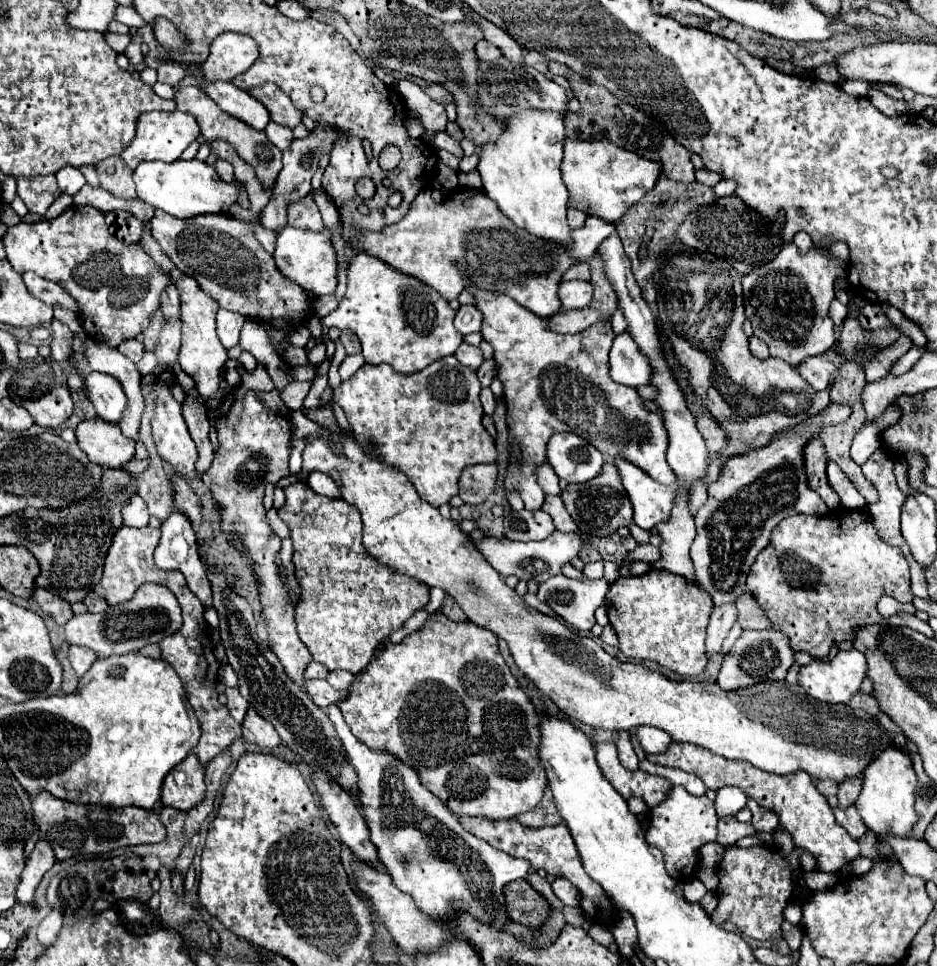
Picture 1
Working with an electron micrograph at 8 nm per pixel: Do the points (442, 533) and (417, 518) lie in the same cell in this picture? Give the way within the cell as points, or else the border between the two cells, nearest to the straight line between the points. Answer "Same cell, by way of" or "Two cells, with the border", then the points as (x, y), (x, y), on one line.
Same cell, by way of (427, 527)

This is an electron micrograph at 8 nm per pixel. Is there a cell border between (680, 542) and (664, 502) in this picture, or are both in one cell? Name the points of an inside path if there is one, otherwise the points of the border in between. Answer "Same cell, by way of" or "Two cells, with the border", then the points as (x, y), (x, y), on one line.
Two cells, with the border (655, 528), (657, 525), (665, 524), (667, 521), (670, 521), (670, 518), (672, 517), (672, 510), (674, 509), (674, 502), (677, 499), (678, 491)

